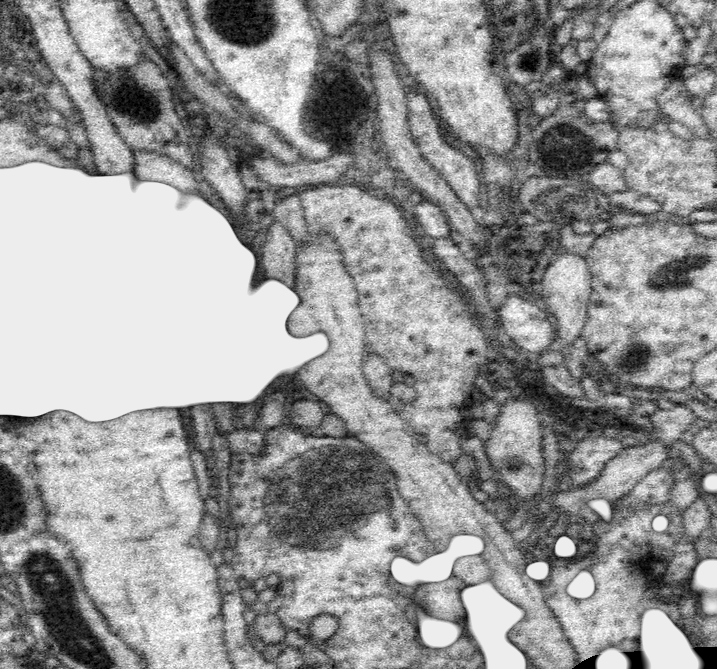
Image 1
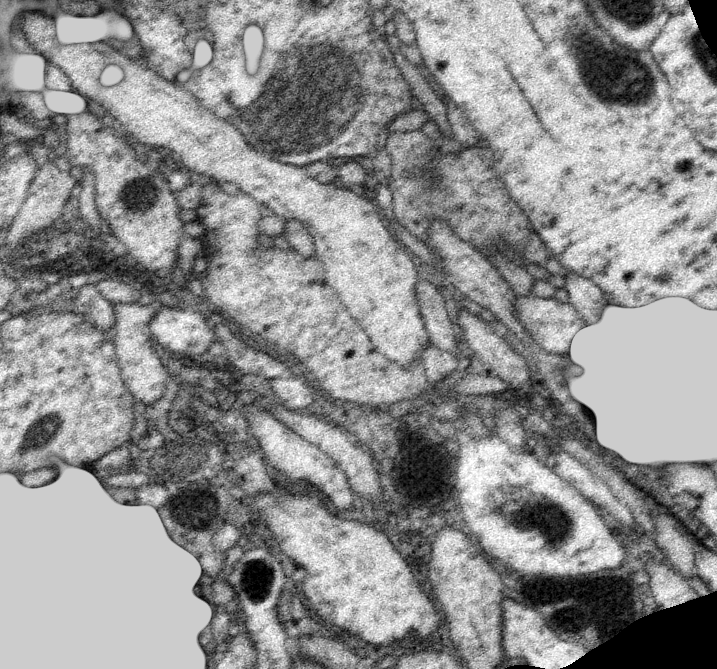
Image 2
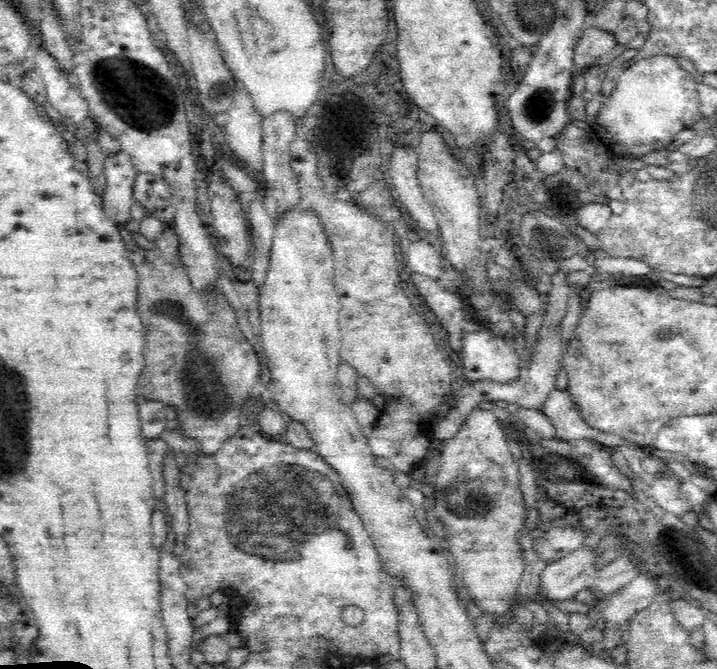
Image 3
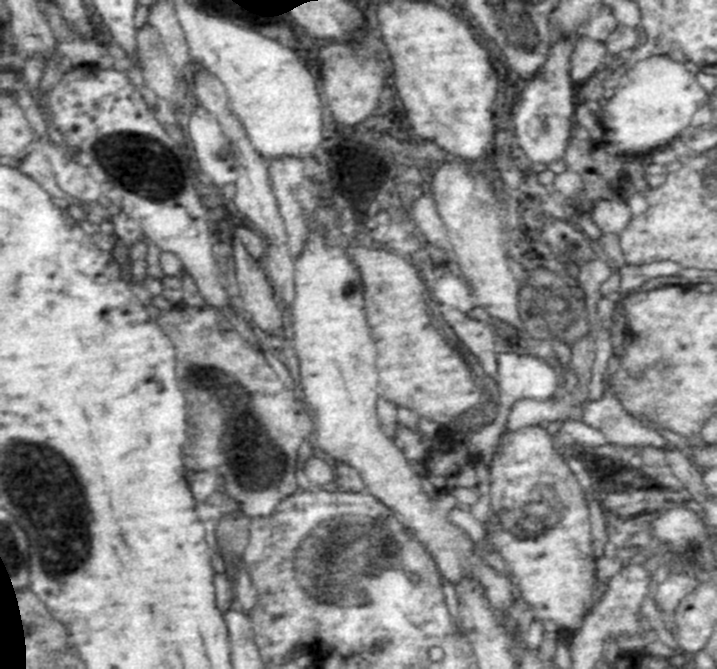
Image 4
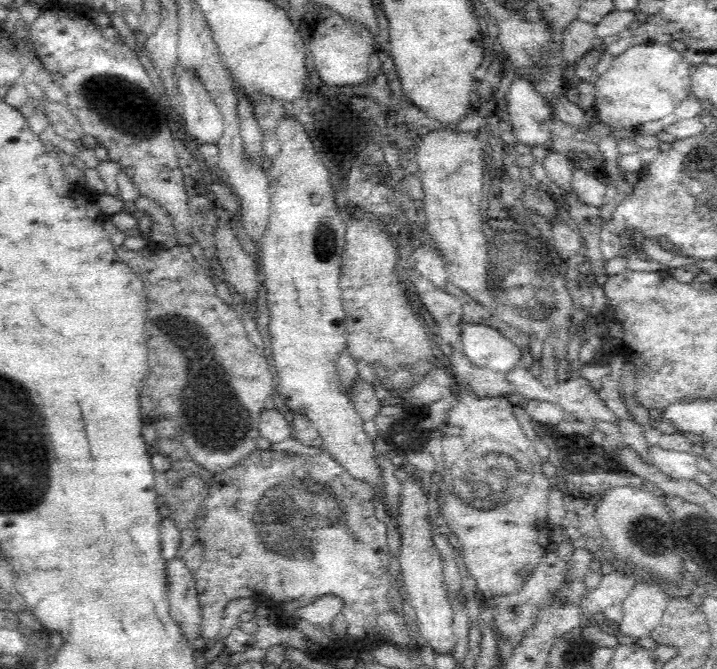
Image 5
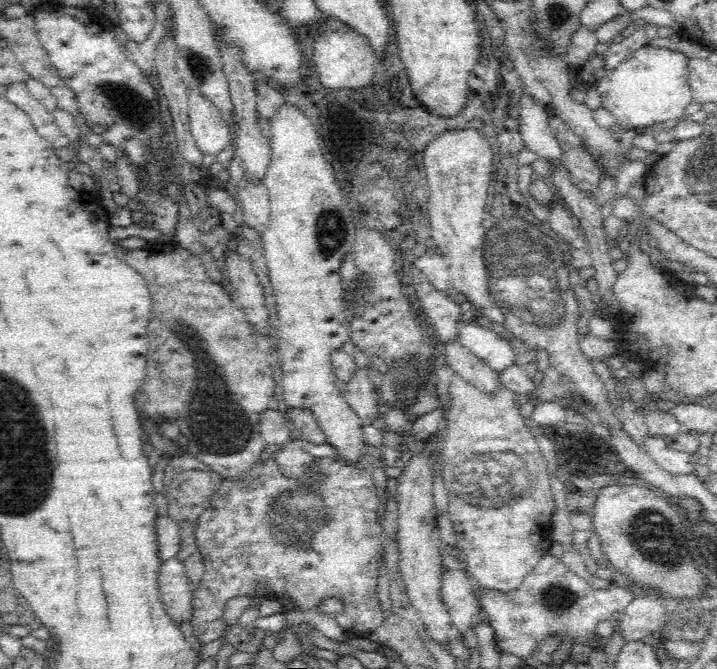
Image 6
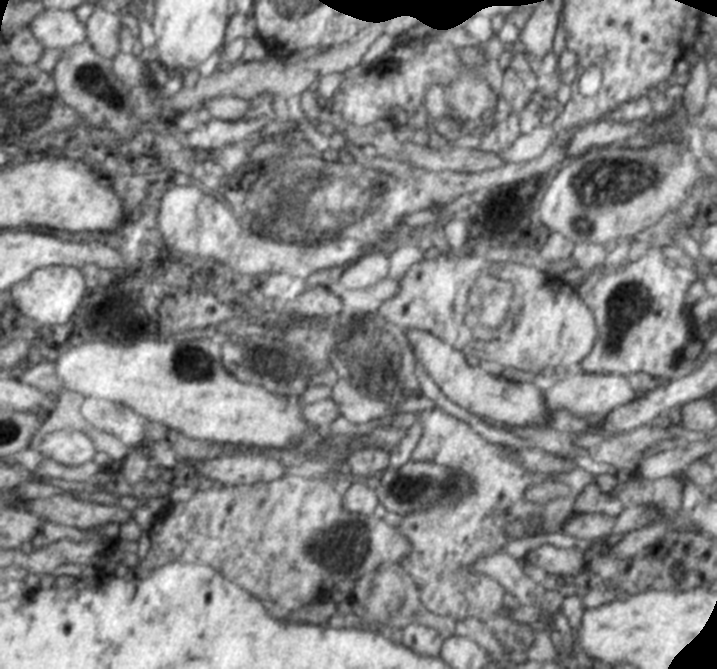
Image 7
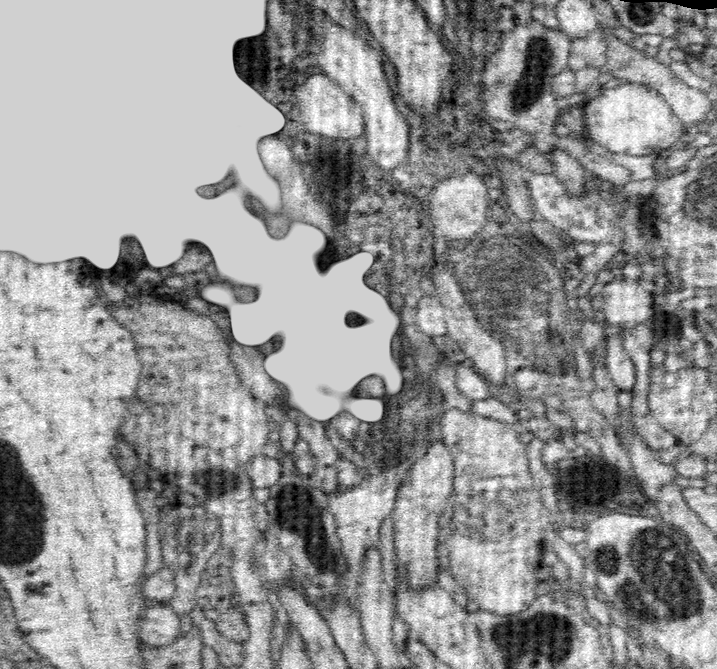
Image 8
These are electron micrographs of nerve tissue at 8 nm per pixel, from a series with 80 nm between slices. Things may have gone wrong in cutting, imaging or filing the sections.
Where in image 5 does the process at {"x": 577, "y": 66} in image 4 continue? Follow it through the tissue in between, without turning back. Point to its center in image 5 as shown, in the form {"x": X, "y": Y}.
{"x": 581, "y": 39}

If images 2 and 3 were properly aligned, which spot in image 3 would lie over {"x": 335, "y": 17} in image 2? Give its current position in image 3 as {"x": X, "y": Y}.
{"x": 215, "y": 571}

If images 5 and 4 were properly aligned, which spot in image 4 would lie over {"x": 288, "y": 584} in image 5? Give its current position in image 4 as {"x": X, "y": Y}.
{"x": 344, "y": 627}

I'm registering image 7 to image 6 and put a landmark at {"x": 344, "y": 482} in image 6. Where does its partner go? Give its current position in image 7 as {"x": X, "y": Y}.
{"x": 437, "y": 453}

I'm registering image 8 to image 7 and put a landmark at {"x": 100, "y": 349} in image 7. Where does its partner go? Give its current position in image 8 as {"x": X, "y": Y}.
{"x": 295, "y": 172}

